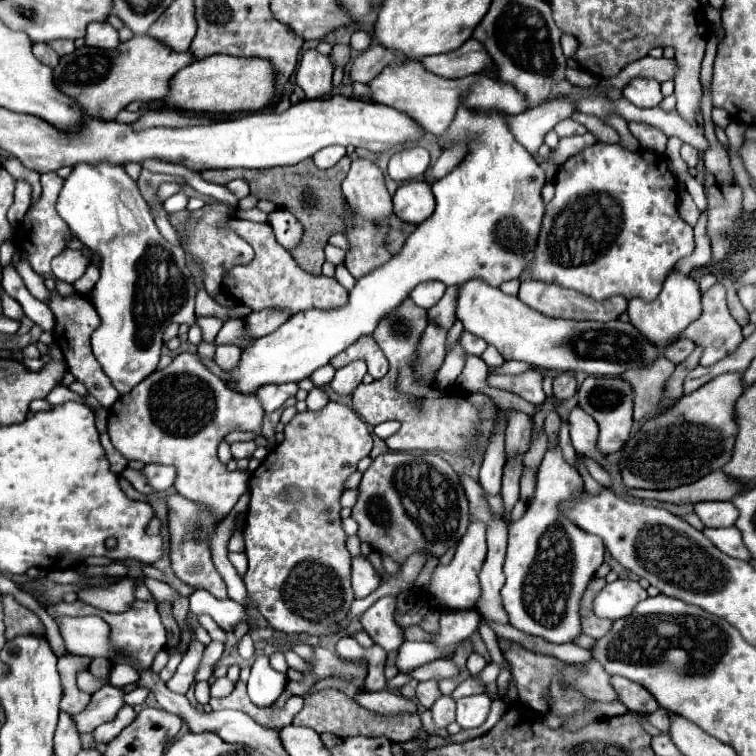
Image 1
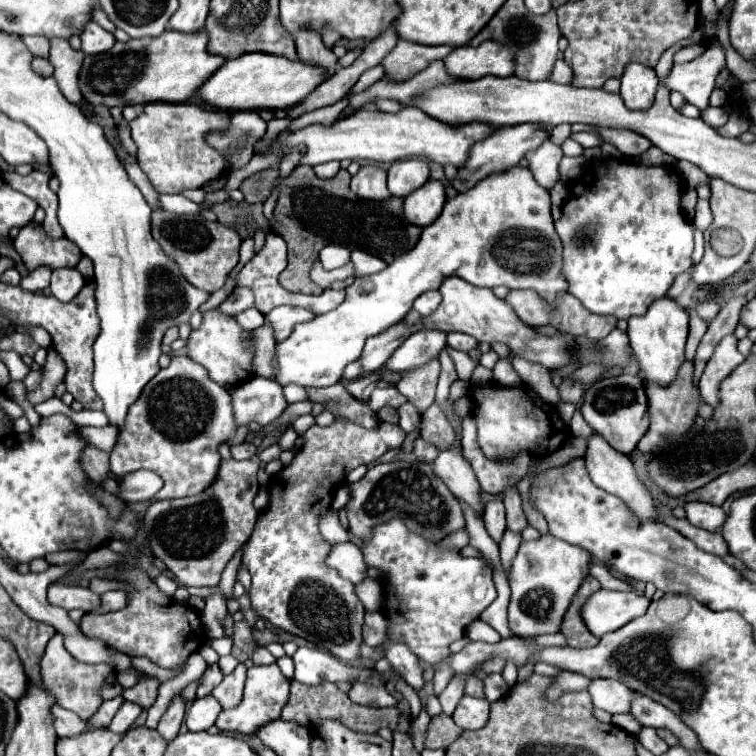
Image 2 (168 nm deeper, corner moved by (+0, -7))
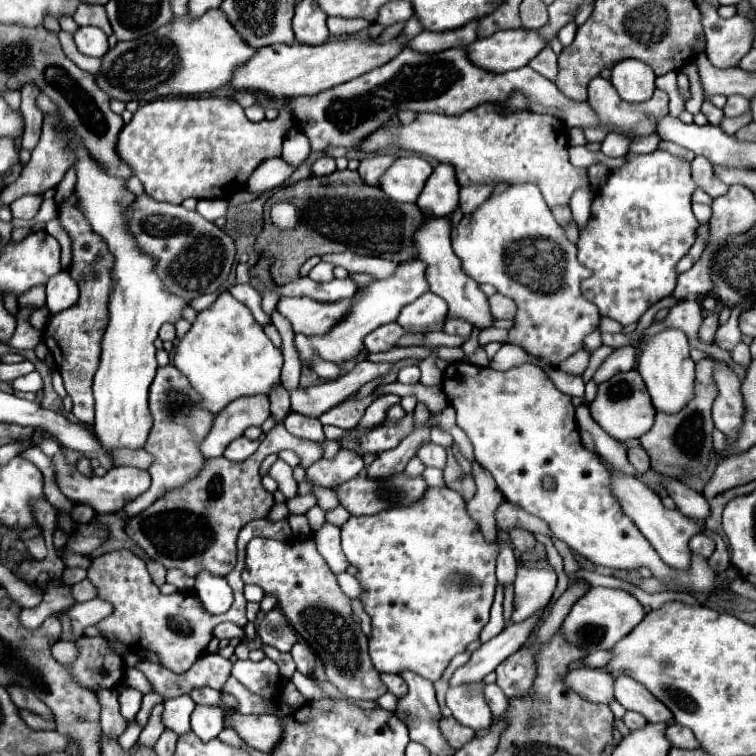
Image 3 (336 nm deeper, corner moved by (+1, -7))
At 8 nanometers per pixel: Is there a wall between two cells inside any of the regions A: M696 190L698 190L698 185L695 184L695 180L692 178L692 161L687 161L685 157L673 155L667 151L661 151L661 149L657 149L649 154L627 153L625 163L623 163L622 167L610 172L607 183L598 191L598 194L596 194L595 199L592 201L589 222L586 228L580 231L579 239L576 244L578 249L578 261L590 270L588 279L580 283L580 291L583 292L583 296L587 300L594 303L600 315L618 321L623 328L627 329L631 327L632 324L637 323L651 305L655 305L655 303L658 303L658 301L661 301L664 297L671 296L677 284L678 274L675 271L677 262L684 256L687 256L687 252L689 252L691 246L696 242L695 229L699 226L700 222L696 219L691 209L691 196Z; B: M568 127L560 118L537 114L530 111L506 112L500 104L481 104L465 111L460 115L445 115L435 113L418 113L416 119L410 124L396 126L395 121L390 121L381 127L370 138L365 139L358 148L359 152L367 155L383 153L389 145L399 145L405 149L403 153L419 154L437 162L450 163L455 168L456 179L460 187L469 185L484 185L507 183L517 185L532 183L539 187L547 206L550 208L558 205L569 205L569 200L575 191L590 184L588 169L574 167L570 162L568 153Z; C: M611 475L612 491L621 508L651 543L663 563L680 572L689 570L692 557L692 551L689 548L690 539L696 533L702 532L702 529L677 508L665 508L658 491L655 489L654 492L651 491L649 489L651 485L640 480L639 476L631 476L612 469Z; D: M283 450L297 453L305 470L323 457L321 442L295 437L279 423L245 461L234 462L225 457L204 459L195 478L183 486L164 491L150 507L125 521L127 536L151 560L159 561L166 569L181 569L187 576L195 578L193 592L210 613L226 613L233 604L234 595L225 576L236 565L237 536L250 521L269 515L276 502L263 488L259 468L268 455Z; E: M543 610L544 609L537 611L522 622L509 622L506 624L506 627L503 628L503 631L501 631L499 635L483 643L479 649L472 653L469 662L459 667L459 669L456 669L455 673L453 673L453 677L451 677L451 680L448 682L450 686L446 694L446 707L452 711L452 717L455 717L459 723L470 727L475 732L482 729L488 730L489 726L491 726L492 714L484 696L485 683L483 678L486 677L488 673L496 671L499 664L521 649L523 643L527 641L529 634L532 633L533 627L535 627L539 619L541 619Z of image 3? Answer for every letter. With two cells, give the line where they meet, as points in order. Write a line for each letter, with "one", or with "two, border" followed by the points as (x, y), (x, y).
A: one
B: one
C: one
D: two, border (193, 577), (201, 570), (207, 570), (212, 574), (224, 577)
E: two, border (482, 681), (464, 682), (450, 686)

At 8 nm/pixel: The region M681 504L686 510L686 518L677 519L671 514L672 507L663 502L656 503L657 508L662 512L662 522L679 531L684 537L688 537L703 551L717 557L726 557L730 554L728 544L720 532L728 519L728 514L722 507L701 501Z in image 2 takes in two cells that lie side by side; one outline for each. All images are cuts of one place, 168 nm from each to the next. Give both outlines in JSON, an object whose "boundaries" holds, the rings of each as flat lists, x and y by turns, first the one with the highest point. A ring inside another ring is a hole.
{"boundaries":[[[701,501,681,503,686,510,686,519,691,525,701,527,706,531,719,532,722,529,728,514,721,506,710,505]],[[658,502,656,503,657,508,662,512,661,520,663,523,667,523,669,527,673,527,676,531,679,531,684,537,688,537,690,541,706,551,712,553,717,557,726,557,730,554,730,550,722,532,710,532,702,529,701,527,696,527,691,525,686,518,677,519,671,514,672,507,666,505,666,503]]]}

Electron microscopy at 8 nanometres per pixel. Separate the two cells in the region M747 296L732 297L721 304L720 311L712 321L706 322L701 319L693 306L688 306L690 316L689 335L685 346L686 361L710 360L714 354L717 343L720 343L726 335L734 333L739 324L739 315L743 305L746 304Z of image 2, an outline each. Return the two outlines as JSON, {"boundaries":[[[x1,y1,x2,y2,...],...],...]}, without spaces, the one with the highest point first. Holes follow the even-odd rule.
{"boundaries":[[[740,295,738,297,732,297,721,304,721,309,716,314,716,317,712,321,707,322,708,328,706,334,702,336,702,340,698,344,693,362,699,359,704,362,710,360,717,343,720,343,720,340,726,335,734,333,739,324,739,315,742,307,746,304,747,300,747,296]],[[693,306,687,307,688,314,690,316,689,323,689,335,687,337,686,346,685,346,685,360,693,361,695,358,695,354,698,348,698,344,700,344,700,340,702,340,702,336,706,334,706,330,708,328,708,324,706,321,703,321,697,313]]]}

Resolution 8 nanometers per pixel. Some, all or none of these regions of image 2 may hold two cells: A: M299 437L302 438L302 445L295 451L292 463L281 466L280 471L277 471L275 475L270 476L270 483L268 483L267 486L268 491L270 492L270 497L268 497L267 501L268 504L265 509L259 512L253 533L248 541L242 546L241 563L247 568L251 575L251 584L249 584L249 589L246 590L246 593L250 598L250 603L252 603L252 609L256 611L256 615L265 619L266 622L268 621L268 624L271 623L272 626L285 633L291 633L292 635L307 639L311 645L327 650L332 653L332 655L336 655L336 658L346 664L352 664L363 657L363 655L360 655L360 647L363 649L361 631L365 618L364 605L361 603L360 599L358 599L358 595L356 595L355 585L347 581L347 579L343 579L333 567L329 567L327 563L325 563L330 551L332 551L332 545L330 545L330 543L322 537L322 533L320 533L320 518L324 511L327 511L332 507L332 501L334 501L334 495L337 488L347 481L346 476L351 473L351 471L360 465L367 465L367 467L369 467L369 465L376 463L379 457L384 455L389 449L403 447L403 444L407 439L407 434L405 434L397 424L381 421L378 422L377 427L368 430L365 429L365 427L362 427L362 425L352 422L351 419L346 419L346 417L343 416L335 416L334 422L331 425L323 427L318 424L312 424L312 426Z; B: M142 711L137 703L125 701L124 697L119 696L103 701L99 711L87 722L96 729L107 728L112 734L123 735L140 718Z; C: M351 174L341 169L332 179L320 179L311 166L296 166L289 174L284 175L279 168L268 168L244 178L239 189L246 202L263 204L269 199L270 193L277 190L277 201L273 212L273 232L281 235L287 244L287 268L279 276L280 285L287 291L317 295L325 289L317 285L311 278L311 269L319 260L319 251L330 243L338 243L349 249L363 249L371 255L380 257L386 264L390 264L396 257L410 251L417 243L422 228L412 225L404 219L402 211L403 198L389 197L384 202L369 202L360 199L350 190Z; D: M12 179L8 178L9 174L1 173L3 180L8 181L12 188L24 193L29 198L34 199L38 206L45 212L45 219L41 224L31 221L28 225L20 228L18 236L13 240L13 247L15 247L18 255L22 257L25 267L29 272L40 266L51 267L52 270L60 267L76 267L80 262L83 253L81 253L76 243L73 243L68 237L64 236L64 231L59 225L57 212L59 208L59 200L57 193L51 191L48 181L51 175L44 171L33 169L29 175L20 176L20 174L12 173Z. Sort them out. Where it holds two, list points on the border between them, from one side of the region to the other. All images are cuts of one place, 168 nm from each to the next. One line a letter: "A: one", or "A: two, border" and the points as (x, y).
A: one
B: two, border (125, 701), (115, 712), (107, 727)
C: one
D: two, border (41, 224), (40, 226), (49, 236), (64, 236)

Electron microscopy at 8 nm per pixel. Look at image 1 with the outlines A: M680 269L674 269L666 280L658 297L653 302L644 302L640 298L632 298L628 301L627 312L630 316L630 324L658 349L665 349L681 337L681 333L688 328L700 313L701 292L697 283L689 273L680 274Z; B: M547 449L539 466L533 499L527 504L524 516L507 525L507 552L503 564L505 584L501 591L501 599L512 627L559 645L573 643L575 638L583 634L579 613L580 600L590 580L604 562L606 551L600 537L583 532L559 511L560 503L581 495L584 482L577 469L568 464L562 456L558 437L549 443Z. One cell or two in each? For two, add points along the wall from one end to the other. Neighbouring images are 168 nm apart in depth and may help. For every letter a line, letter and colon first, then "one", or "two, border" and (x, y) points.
A: one
B: one

